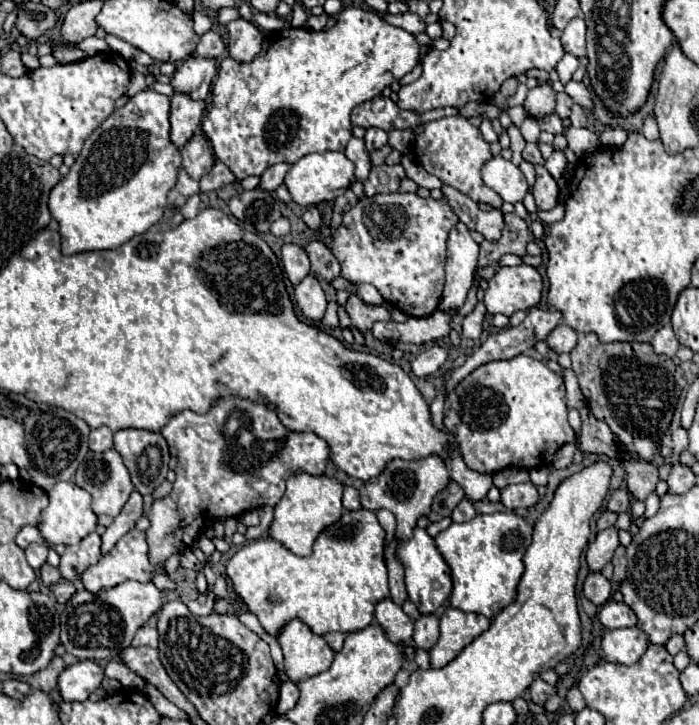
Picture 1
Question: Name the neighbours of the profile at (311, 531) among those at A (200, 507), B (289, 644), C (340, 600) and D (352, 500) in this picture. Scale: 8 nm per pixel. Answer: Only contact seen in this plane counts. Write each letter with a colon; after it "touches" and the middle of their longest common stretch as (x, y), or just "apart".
A: touches (292, 474)
B: apart
C: touches (313, 543)
D: touches (341, 498)

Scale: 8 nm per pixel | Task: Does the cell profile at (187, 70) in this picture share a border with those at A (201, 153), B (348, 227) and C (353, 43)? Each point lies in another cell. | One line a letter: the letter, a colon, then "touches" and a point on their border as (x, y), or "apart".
A: apart
B: apart
C: touches (214, 79)

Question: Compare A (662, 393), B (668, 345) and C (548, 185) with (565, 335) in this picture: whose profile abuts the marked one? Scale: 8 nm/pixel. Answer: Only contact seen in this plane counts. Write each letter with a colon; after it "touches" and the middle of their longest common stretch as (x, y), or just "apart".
A: touches (576, 343)
B: apart
C: apart

